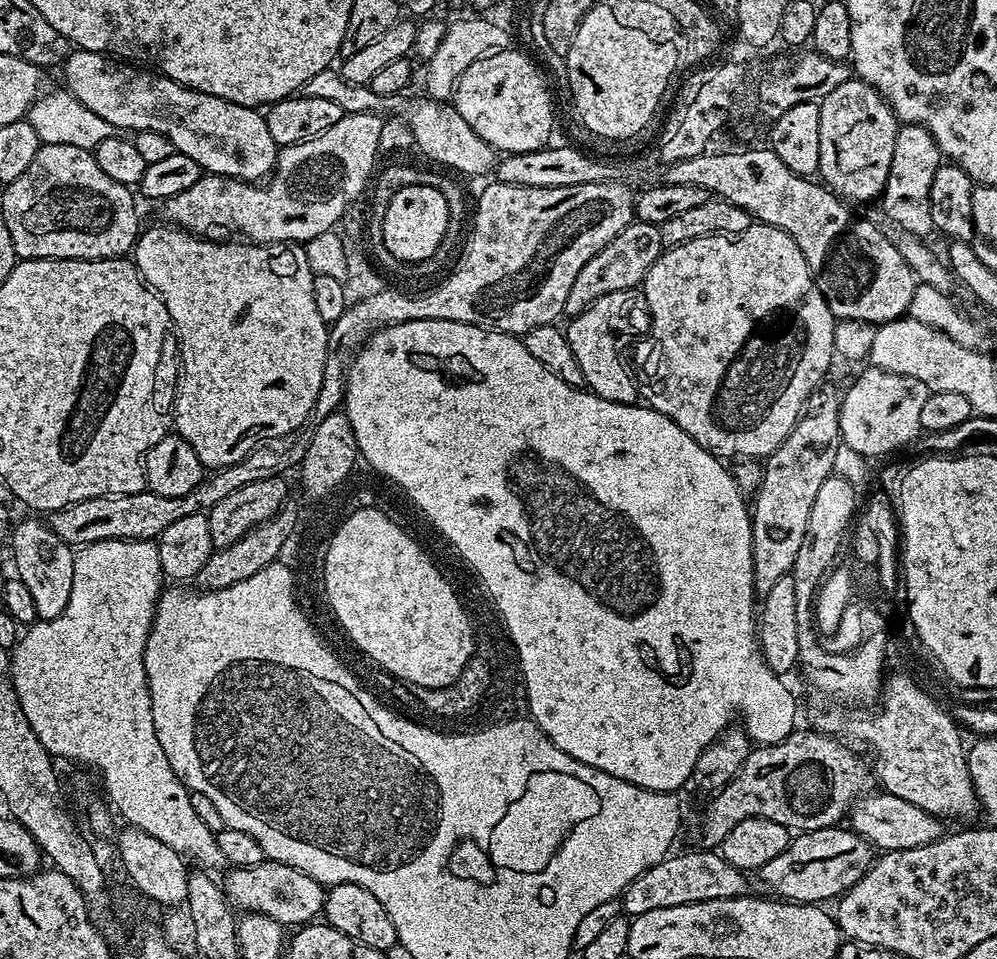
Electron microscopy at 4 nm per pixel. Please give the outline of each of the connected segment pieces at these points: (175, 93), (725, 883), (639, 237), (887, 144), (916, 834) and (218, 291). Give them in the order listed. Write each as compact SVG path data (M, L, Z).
M69 51L62 70L65 89L86 110L118 130L162 134L175 151L194 158L205 173L260 182L276 167L278 146L257 109L188 88L155 70L121 62L103 52Z
M691 850L681 856L669 854L662 862L650 866L622 893L623 915L631 918L638 914L647 914L649 910L658 910L666 906L682 906L703 900L729 900L735 896L749 895L749 877L741 868L730 866L719 851Z
M633 219L622 231L614 234L614 238L610 238L610 242L606 242L606 246L602 246L602 250L598 250L598 254L594 254L594 258L590 258L586 266L582 266L582 270L578 270L578 278L574 278L574 286L570 286L570 295L566 297L564 316L576 316L589 308L595 300L602 298L602 294L640 288L645 274L650 270L650 266L654 266L665 247L658 224Z
M849 78L819 101L819 179L841 200L872 200L881 195L890 174L898 121L878 90L859 78Z
M883 790L869 791L852 803L846 817L852 831L858 833L867 844L880 852L910 850L914 846L926 846L945 835L941 817L932 816L926 810L906 802L906 798L894 798L894 794Z
M163 226L164 228L148 228L145 227L140 235L136 238L136 246L134 249L134 263L140 277L143 278L148 287L152 291L157 292L160 301L166 306L168 318L171 327L174 329L174 336L180 339L180 385L176 388L176 416L174 412L174 432L175 435L186 438L186 442L190 442L190 446L194 446L194 454L198 454L198 462L204 464L205 469L215 470L217 468L225 468L234 462L238 462L242 458L246 458L246 454L250 454L250 450L255 448L257 444L263 444L266 440L278 440L281 436L290 436L294 432L299 432L305 427L304 423L309 423L312 415L312 407L318 398L318 386L322 386L322 370L326 366L326 354L328 353L328 329L329 325L322 322L322 318L318 314L318 306L314 302L314 282L312 281L312 271L310 270L310 262L306 262L306 250L304 244L254 244L251 242L239 242L240 244L224 244L228 242L217 242L207 238L201 238L192 235L191 232L185 232L183 228L175 226Z

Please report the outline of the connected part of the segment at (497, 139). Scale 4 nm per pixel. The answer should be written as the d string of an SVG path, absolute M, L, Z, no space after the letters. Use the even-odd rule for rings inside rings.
M509 46L475 60L456 83L454 103L474 134L497 153L529 152L545 147L552 136L552 96L528 56Z

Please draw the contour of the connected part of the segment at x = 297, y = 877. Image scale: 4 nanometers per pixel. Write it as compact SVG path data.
M266 858L258 866L233 867L231 871L222 880L222 887L229 904L241 913L257 912L285 926L303 926L315 921L323 913L325 885L310 878L310 874L302 874L302 870L294 870L294 866Z

